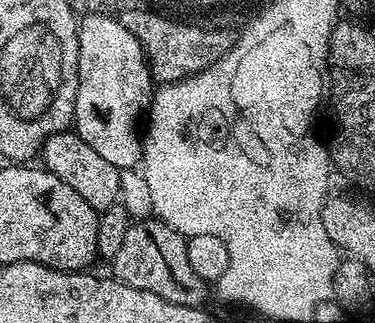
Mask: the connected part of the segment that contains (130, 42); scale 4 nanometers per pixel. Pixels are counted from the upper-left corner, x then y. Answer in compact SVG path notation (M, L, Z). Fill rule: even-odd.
M83 16L78 27L78 92L74 104L73 132L78 133L80 139L90 144L106 162L112 163L112 167L119 171L127 171L133 165L135 168L142 160L144 144L140 122L147 112L151 96L150 65L136 35L132 35L132 31L128 31L128 27L124 27L124 23L117 16Z

